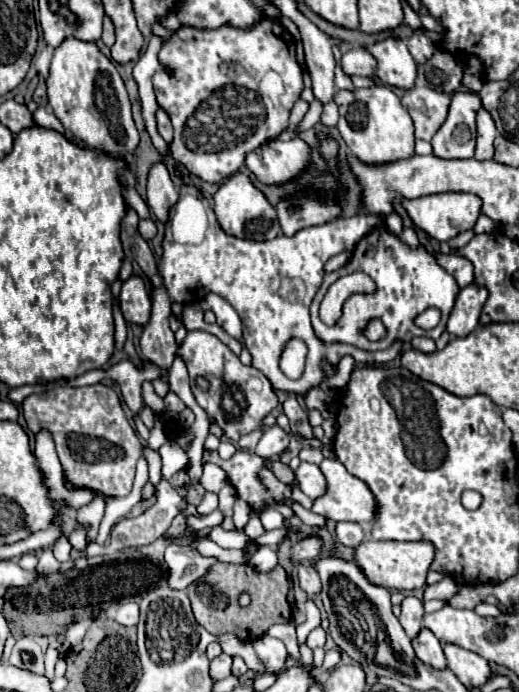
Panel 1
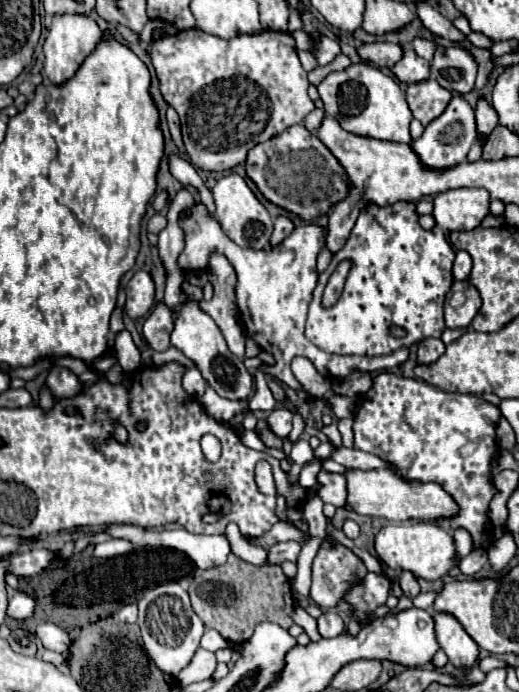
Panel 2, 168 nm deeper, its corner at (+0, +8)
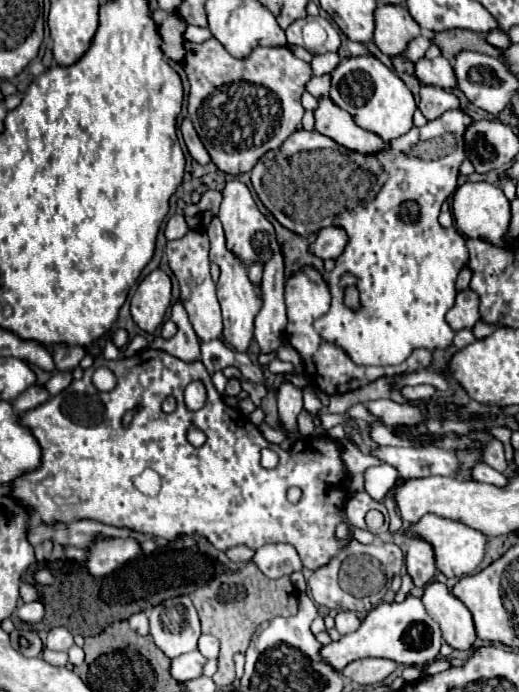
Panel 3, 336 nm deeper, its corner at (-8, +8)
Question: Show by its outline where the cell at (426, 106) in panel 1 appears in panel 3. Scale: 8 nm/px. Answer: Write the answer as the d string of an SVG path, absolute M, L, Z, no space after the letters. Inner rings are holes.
M423 85L421 91L419 91L419 105L417 107L427 119L437 119L445 111L457 109L459 99L457 99L457 95L453 95L451 91L441 89L441 87Z

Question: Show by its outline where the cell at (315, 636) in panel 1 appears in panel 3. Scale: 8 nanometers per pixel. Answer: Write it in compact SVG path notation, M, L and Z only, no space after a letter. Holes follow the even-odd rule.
M341 611L341 613L337 613L337 617L335 617L335 627L337 627L337 631L339 631L339 635L347 635L347 633L353 633L357 627L359 627L359 619L357 619L357 615L353 613L353 611Z

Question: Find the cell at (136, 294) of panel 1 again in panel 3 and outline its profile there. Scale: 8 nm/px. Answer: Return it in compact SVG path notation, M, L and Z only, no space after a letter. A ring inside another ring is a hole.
M155 269L137 285L131 297L133 321L145 333L153 335L163 323L169 305L171 305L171 279L161 269Z

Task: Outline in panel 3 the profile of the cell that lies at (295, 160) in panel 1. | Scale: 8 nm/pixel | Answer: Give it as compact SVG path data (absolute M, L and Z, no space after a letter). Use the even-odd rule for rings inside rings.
M451 109L423 127L413 127L409 133L391 141L391 151L383 155L363 157L347 151L333 139L297 129L279 149L267 151L251 171L251 183L263 205L275 219L297 235L313 235L317 229L339 225L345 227L349 243L335 259L335 269L329 273L331 309L315 321L315 331L321 341L341 347L359 365L399 365L413 349L445 349L451 345L455 331L445 321L447 311L455 303L455 279L459 269L469 261L465 237L455 229L439 225L439 207L455 191L459 165L465 159L465 131L473 119L463 109ZM405 201L419 205L415 221L403 221L401 207ZM355 277L355 287L361 295L359 309L343 305L343 289Z

